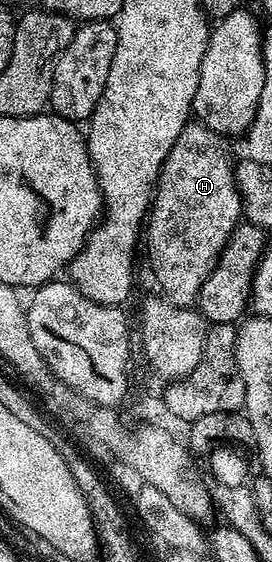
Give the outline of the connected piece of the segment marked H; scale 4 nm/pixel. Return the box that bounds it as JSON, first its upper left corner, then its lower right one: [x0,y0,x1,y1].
[145,124,243,309]

